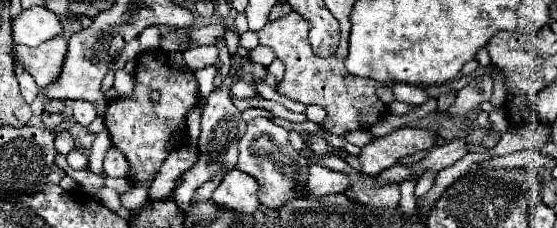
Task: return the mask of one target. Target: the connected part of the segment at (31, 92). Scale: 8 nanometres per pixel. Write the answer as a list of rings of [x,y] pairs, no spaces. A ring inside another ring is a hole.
[[[20,65],[16,67],[16,79],[18,79],[18,85],[20,85],[20,93],[24,97],[26,103],[32,103],[40,91],[40,87],[36,85],[36,81],[32,79],[32,75],[28,75]]]

